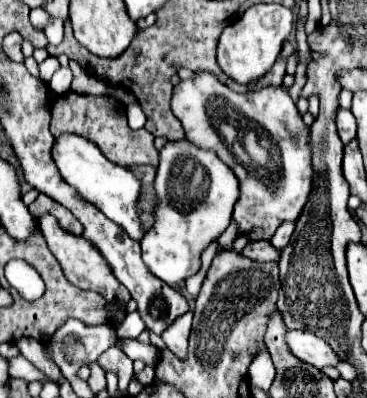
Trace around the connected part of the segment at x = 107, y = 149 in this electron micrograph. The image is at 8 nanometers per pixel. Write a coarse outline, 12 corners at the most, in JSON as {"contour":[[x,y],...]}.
{"contour":[[68,92],[50,132],[78,134],[120,166],[158,166],[154,136],[118,100]]}

